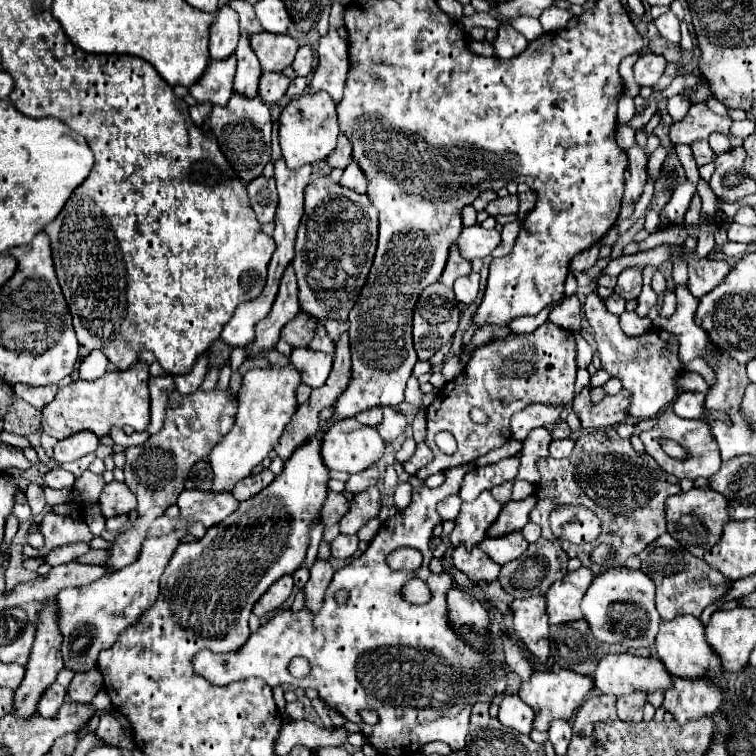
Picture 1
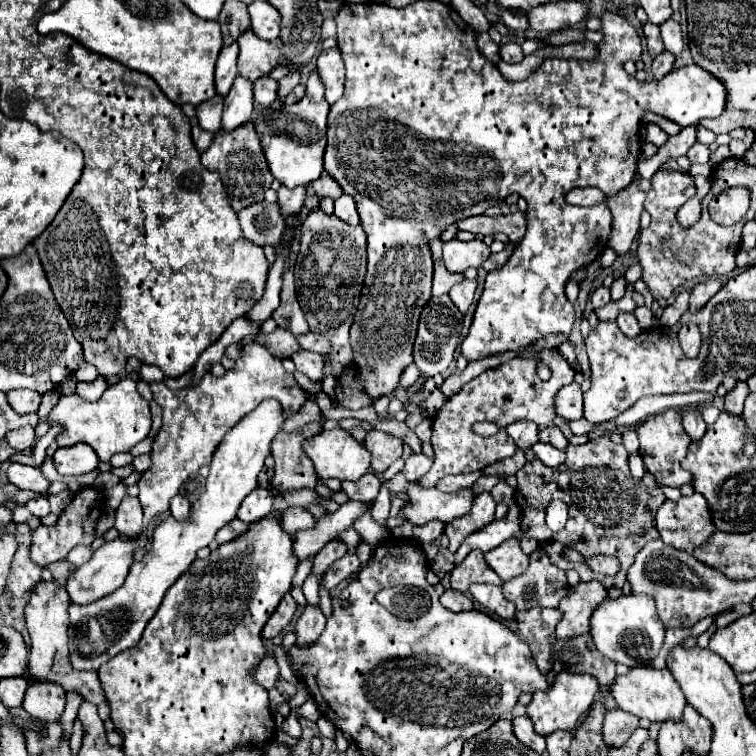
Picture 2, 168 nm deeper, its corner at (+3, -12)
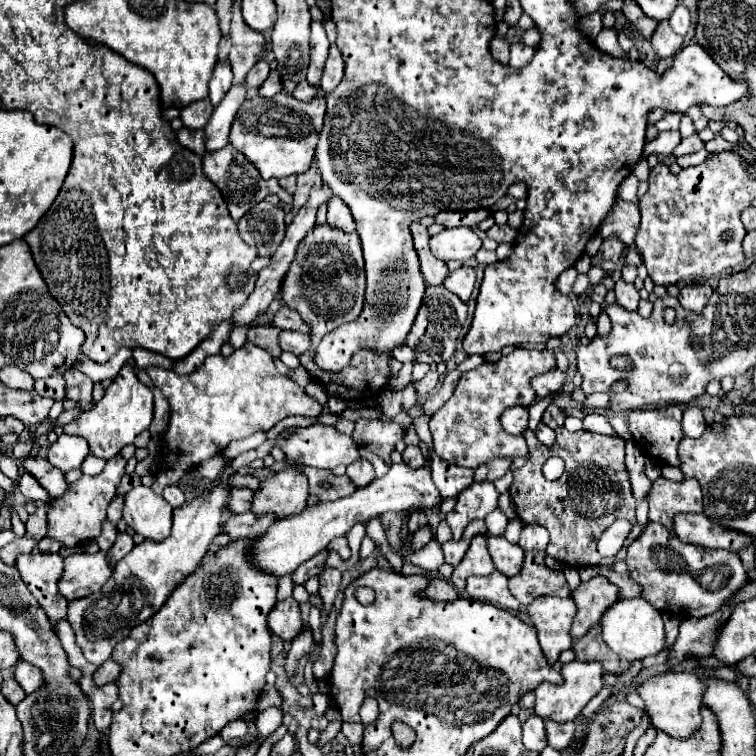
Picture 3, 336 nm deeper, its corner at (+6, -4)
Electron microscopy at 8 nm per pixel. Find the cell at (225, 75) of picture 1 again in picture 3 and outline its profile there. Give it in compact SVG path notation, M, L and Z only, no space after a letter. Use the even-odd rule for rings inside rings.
M208 98L196 100L194 104L188 104L188 108L182 108L180 118L182 118L186 128L200 130L200 128L204 128L208 124L208 120L212 116L212 110L214 110L214 106L212 106L212 102Z

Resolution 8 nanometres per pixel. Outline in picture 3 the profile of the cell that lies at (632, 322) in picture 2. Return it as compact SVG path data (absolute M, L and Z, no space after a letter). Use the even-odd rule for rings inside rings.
M618 280L616 286L614 286L614 292L616 292L616 302L618 302L618 306L622 304L624 310L636 312L638 302L640 302L640 296L638 296L638 290L634 288L634 284L628 284L628 282L624 282L624 280Z

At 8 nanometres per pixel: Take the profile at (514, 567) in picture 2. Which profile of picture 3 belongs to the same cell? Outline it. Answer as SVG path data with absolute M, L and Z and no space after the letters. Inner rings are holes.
M488 536L488 552L494 560L494 566L498 572L510 576L516 576L522 570L524 550L518 544L510 544L504 536Z

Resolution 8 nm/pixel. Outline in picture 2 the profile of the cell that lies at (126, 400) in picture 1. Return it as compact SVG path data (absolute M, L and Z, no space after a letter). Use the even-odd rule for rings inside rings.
M129 374L127 378L123 378L121 382L117 382L115 386L107 388L105 394L97 400L97 402L87 402L83 398L79 398L77 394L71 396L61 396L59 404L53 408L53 412L49 414L51 424L61 424L63 432L57 436L57 444L59 446L73 446L79 442L89 444L97 458L101 462L109 462L113 454L117 452L129 452L137 442L141 442L143 438L147 438L149 430L151 430L151 412L149 412L149 402L137 392L137 374Z

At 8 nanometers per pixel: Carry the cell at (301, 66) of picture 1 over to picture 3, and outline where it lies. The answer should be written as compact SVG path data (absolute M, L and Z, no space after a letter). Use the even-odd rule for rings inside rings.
M270 70L270 76L268 76L268 80L266 80L266 82L260 86L260 96L264 96L264 98L270 98L270 96L278 94L282 88L284 88L284 86L282 86L282 78L280 78L278 70Z

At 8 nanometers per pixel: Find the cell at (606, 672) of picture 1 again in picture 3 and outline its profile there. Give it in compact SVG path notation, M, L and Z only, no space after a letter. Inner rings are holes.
M666 672L654 674L638 684L638 696L646 704L646 714L658 730L664 730L676 738L686 738L700 726L700 706L704 686L692 672Z

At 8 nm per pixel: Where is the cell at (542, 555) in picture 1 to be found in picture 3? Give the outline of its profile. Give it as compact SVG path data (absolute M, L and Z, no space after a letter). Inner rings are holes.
M540 550L526 552L522 572L508 580L508 588L520 604L530 604L538 596L570 596L564 572L550 570L544 558L546 554Z

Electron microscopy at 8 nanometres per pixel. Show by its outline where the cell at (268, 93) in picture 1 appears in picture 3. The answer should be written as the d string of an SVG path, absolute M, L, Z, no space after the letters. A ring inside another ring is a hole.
M260 60L246 76L246 86L248 88L260 88L262 82L268 78L268 72L270 72L270 66L266 60Z

